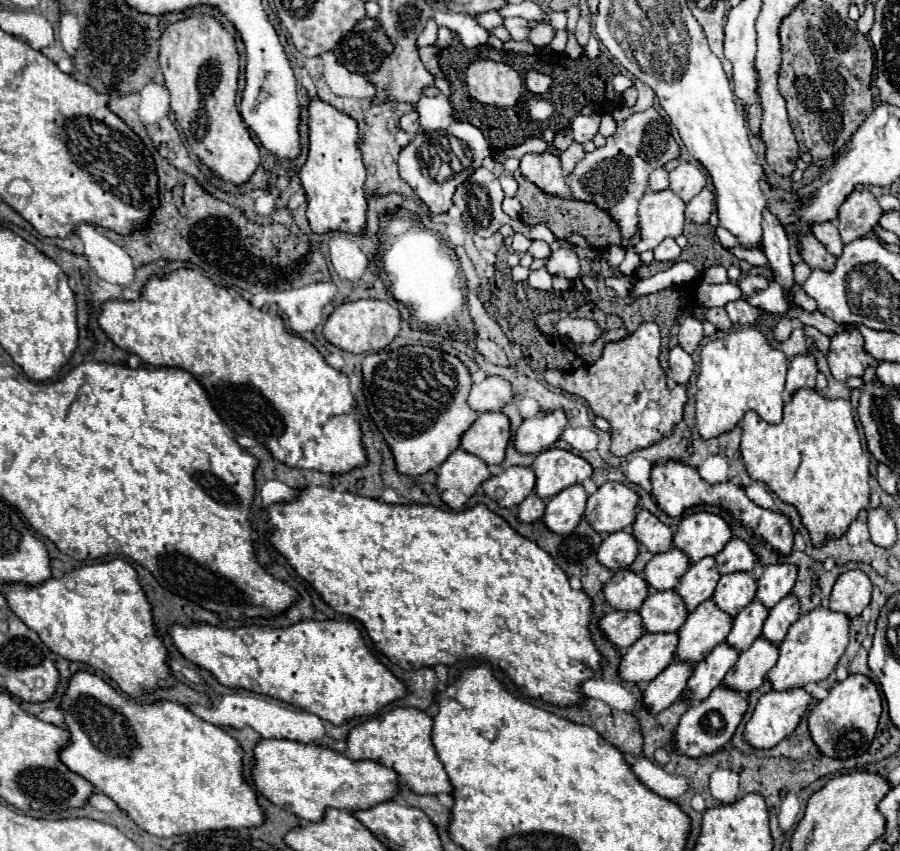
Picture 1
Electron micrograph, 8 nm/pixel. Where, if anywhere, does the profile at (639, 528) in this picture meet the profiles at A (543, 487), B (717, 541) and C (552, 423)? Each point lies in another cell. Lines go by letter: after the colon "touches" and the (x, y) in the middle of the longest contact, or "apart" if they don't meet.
A: apart
B: touches (672, 537)
C: apart

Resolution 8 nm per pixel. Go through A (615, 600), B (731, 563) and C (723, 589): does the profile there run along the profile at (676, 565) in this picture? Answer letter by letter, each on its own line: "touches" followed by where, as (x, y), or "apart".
A: touches (646, 581)
B: apart
C: apart

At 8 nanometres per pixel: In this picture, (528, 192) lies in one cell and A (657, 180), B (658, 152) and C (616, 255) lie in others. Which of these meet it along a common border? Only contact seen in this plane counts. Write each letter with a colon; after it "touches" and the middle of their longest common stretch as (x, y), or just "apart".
A: apart
B: touches (608, 213)
C: touches (613, 245)

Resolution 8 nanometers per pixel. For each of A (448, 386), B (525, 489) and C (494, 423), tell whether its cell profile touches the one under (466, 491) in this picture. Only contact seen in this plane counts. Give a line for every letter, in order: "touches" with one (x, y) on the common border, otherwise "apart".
A: touches (447, 457)
B: touches (485, 481)
C: touches (474, 455)

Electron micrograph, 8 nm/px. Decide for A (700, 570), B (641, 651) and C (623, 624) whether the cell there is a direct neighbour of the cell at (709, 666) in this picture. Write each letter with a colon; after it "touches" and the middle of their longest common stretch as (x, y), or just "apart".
A: apart
B: apart
C: apart

